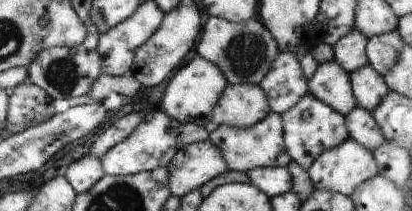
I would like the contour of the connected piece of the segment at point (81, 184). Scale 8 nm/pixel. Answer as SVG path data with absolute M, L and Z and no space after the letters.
M87 155L73 162L66 173L78 195L92 191L106 175L102 160L93 155Z

